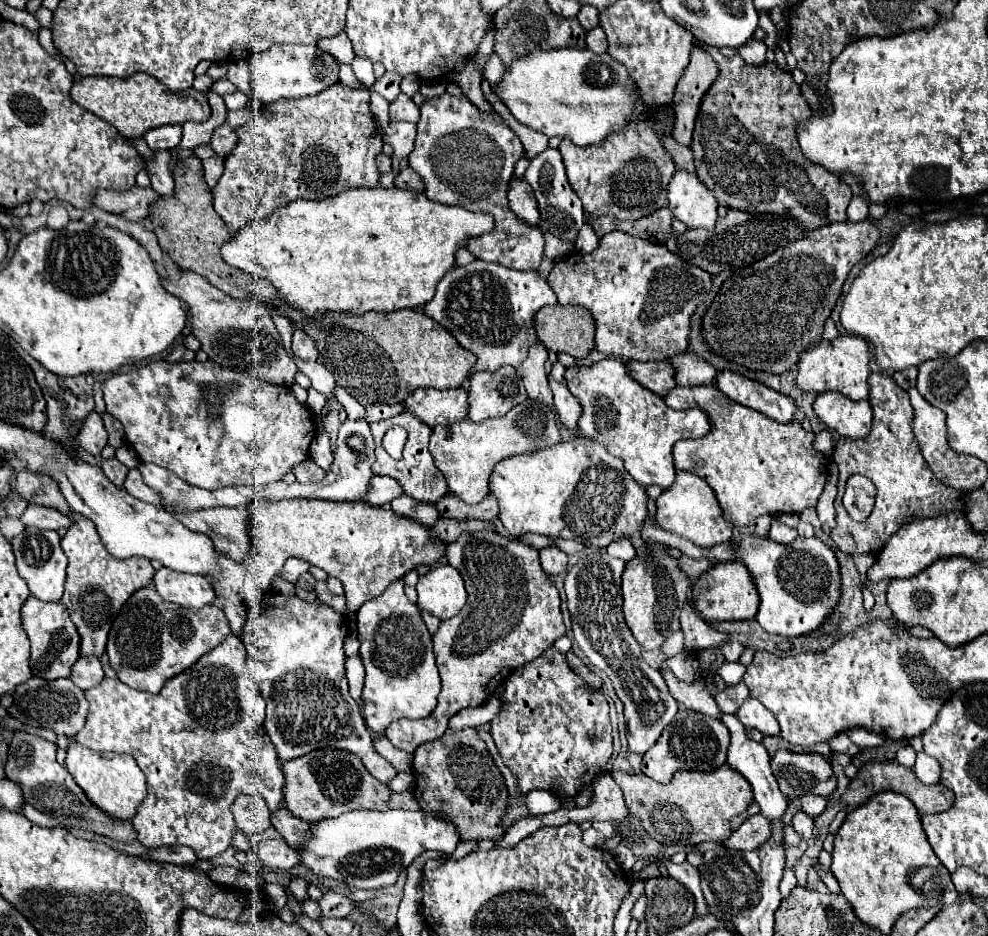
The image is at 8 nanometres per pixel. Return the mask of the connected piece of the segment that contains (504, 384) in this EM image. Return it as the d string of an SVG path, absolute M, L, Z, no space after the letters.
M501 366L493 374L477 372L469 382L469 418L473 422L505 416L513 406L527 400L523 382L513 366Z

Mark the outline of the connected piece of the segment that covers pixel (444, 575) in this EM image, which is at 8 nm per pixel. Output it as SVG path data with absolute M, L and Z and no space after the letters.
M441 564L431 568L417 584L417 606L435 614L439 620L449 620L457 616L461 606L465 606L467 590L461 574L449 566Z

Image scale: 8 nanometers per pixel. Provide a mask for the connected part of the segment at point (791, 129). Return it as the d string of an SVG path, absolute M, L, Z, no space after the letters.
M705 46L705 50L719 64L719 78L707 90L693 132L693 154L697 176L715 194L717 202L725 208L745 210L749 214L773 214L793 218L799 226L813 230L835 222L847 220L847 206L851 202L851 190L841 182L839 176L831 174L819 164L805 160L797 144L797 126L809 120L811 108L799 92L799 84L793 82L789 72L777 68L777 64L763 64L759 68L745 64L735 54L725 58L717 48Z

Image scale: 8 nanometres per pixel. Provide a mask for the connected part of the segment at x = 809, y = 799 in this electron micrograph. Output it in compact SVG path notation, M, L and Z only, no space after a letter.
M813 794L801 796L799 800L801 800L801 810L803 810L805 814L813 816L813 818L819 816L819 814L825 810L825 806L827 806L827 800L825 800L825 798L821 798L821 796L813 796Z

